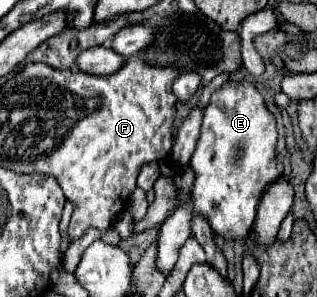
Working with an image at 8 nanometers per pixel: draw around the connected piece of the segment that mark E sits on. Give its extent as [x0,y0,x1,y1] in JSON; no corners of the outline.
[157,80,283,274]

